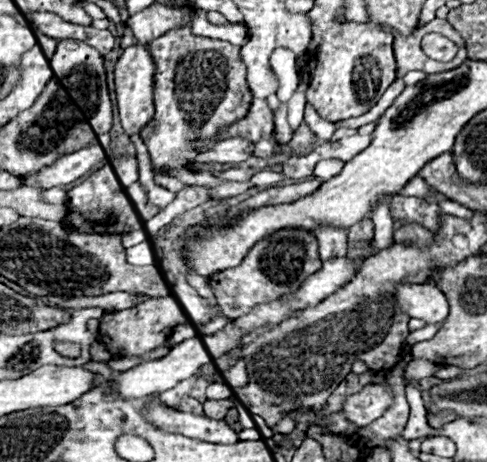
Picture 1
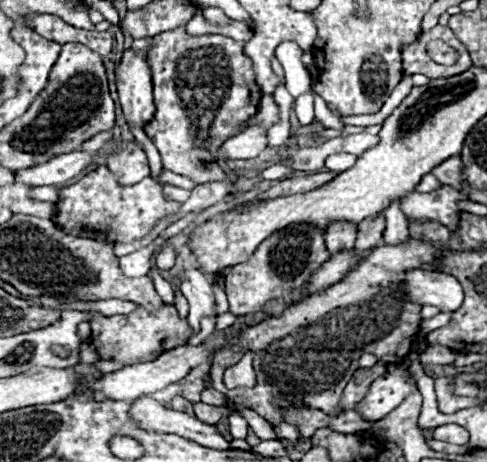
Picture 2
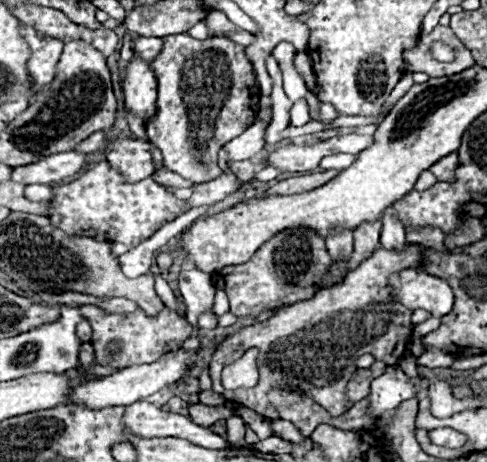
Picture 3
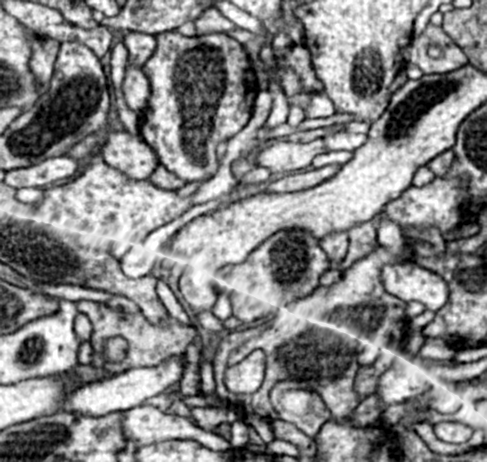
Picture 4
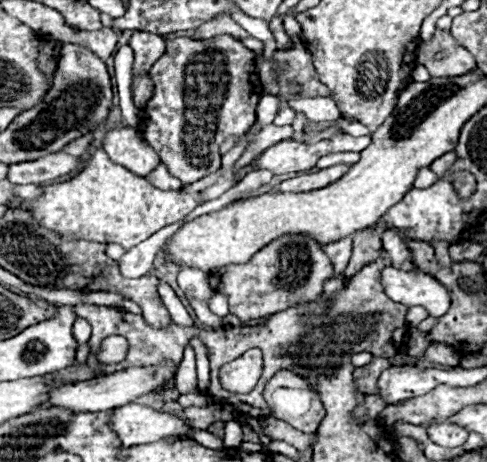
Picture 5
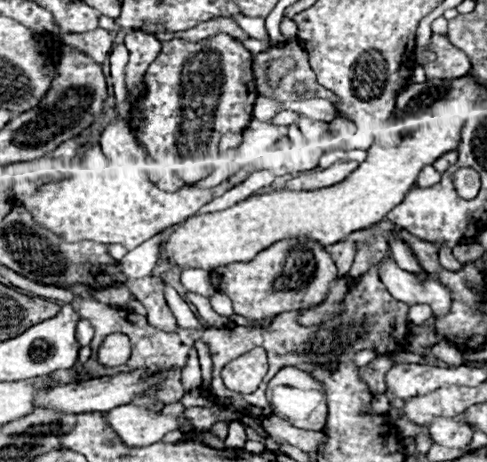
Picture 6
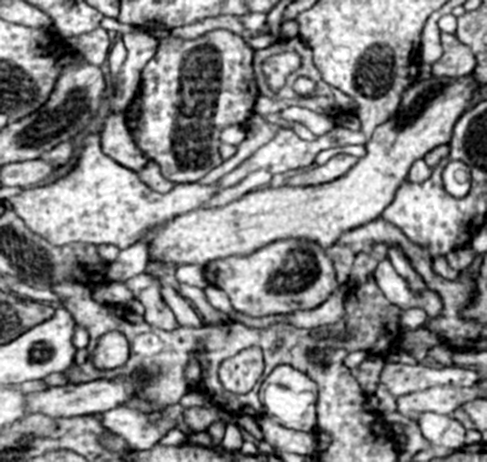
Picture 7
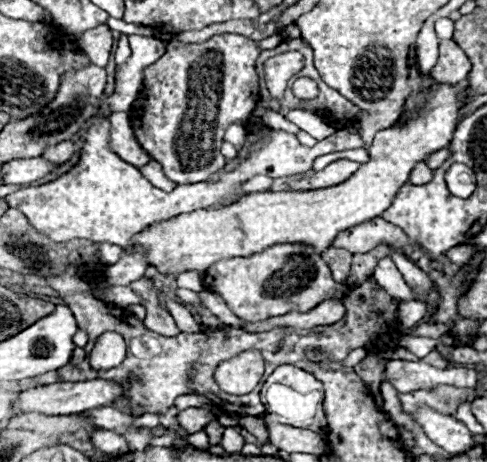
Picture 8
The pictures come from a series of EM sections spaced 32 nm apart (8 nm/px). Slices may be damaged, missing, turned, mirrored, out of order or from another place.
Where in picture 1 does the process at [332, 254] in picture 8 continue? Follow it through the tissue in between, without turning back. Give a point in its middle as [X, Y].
[333, 242]

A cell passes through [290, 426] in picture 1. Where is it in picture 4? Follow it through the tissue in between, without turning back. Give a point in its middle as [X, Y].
[283, 430]

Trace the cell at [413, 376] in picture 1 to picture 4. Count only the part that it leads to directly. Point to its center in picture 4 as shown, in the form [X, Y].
[433, 349]

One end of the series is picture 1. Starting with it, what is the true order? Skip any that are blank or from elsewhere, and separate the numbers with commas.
1, 2, 3, 4, 5, 6, 7, 8

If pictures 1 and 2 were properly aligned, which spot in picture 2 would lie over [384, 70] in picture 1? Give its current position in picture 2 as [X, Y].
[390, 71]

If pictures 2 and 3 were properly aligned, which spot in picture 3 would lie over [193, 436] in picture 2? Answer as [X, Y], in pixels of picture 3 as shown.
[190, 438]

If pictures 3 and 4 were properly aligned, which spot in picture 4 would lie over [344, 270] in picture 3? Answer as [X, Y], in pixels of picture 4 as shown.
[341, 265]

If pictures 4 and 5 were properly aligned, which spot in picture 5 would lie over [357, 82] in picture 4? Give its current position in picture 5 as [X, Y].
[361, 86]

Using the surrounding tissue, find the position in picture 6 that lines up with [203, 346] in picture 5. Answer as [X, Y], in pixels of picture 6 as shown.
[207, 345]

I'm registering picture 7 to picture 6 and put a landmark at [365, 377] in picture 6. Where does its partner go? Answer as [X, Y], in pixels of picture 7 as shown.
[356, 379]

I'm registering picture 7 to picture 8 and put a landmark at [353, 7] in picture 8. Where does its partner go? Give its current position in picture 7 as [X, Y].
[354, 5]

